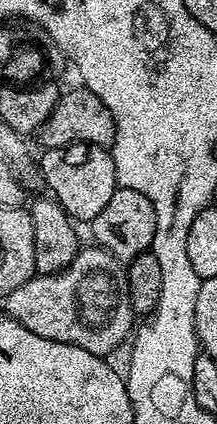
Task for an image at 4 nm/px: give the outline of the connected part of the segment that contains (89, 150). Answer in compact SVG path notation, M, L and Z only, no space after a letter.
M70 142L61 148L46 148L43 155L38 155L37 165L44 187L48 186L50 197L65 208L65 212L76 223L90 224L109 204L117 188L115 165L111 151L105 146L94 146L92 142Z

